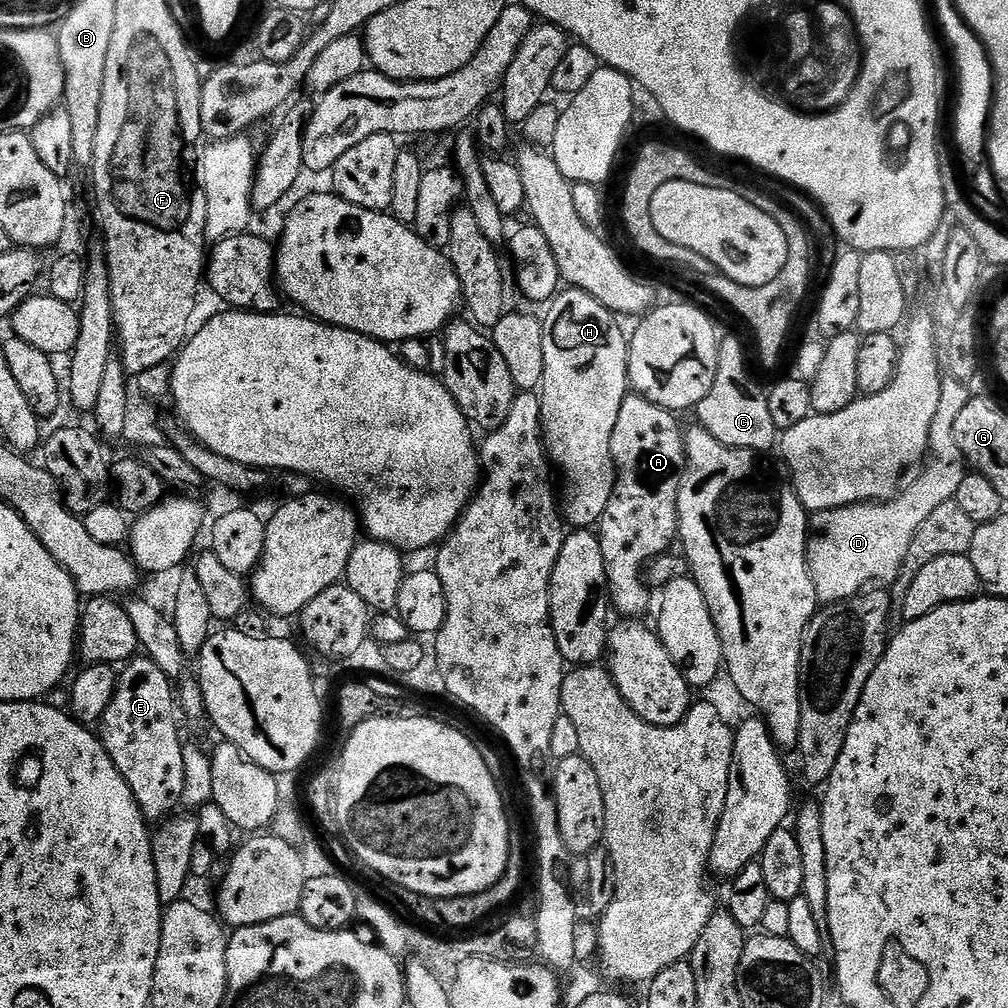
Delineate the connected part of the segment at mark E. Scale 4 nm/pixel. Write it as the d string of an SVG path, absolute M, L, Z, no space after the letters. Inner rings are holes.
M137 654L119 669L116 678L114 698L106 706L104 715L98 721L98 735L104 748L110 754L114 766L126 778L130 790L140 807L140 813L149 822L160 822L181 807L186 786L185 741L180 740L178 717L178 696L174 691L173 677L168 676L146 654Z

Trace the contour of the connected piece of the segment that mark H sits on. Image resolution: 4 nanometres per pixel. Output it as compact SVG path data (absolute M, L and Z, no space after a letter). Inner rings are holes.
M565 287L552 297L547 308L548 313L542 316L542 347L546 353L546 370L544 381L538 389L544 446L559 475L560 472L564 475L562 515L565 521L573 529L592 530L599 525L602 514L606 514L606 506L610 506L616 485L616 467L612 461L610 438L618 423L618 410L622 410L622 402L630 395L628 342L623 338L620 328L622 324L617 314L580 288Z

